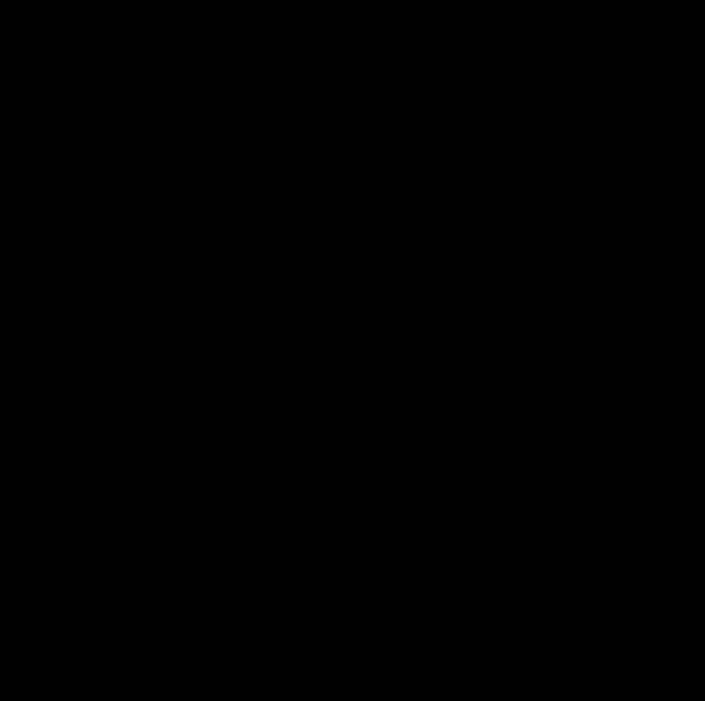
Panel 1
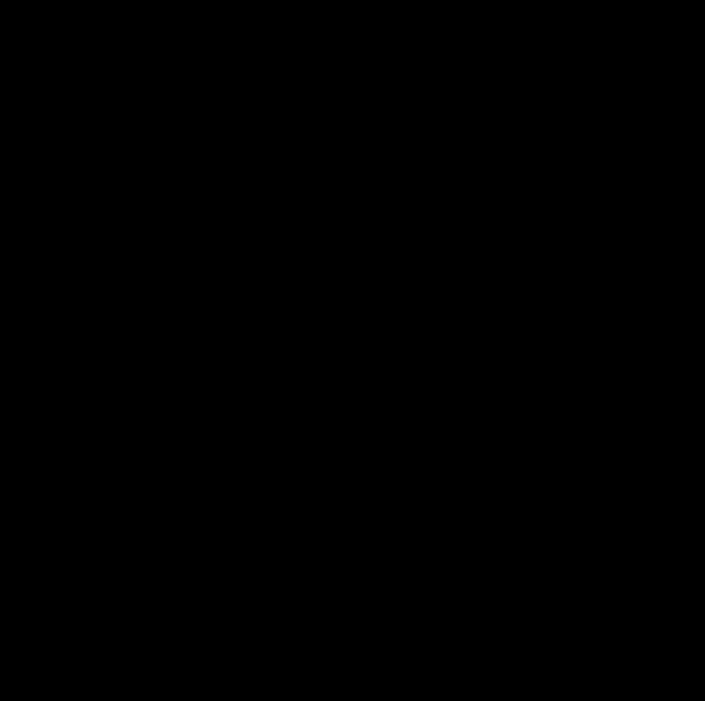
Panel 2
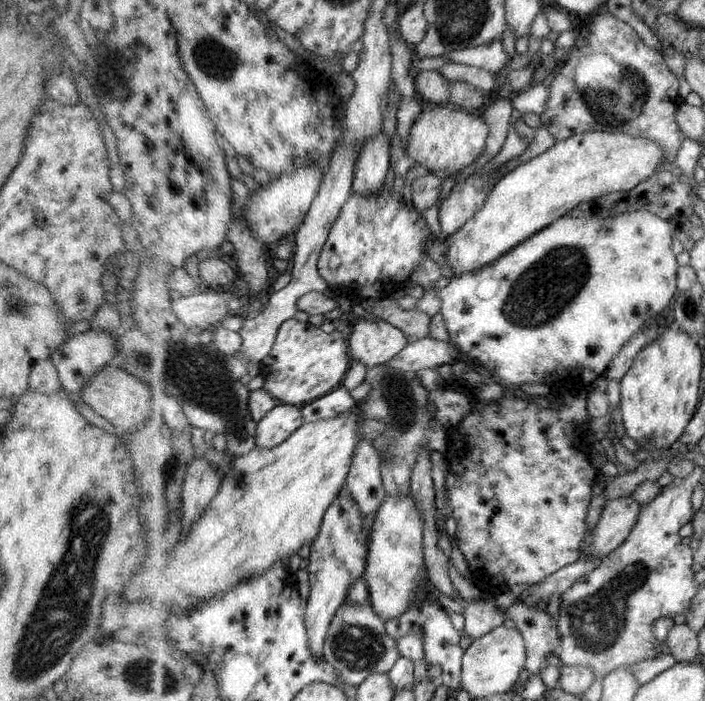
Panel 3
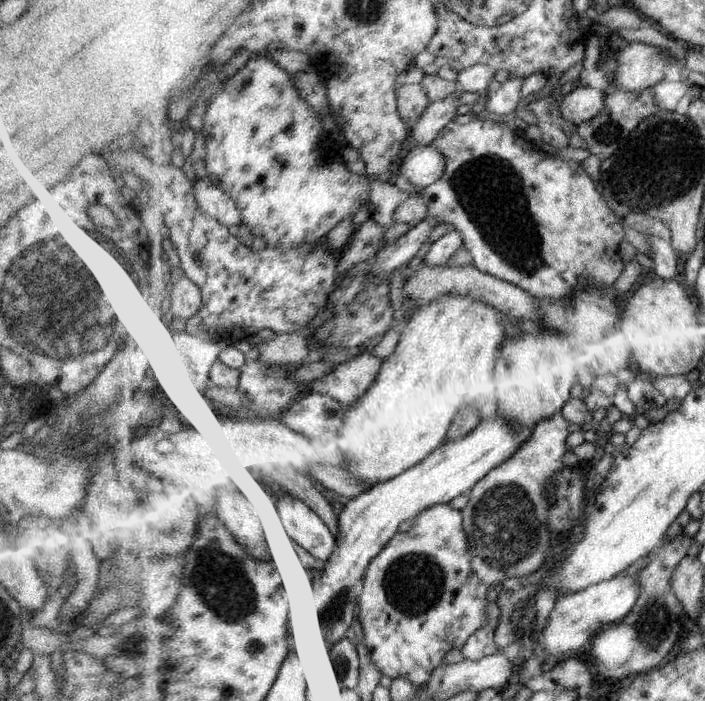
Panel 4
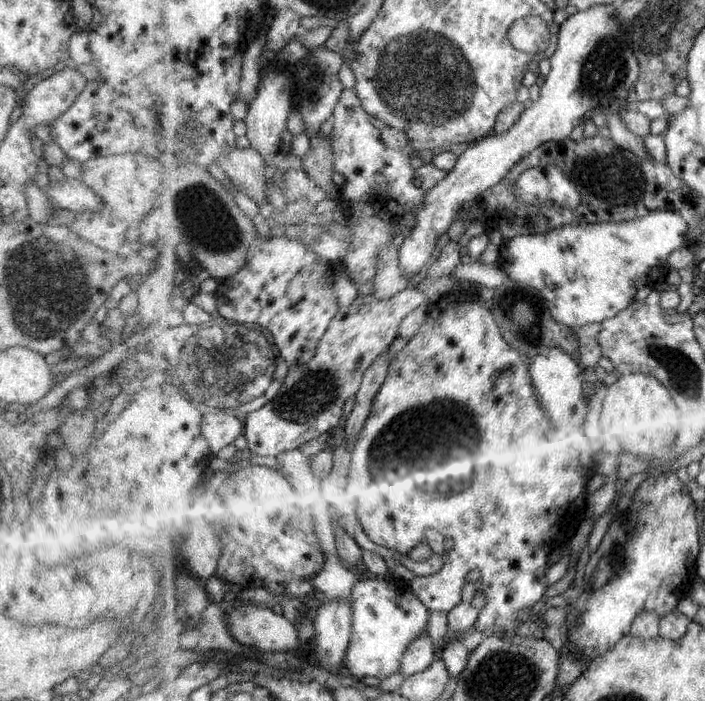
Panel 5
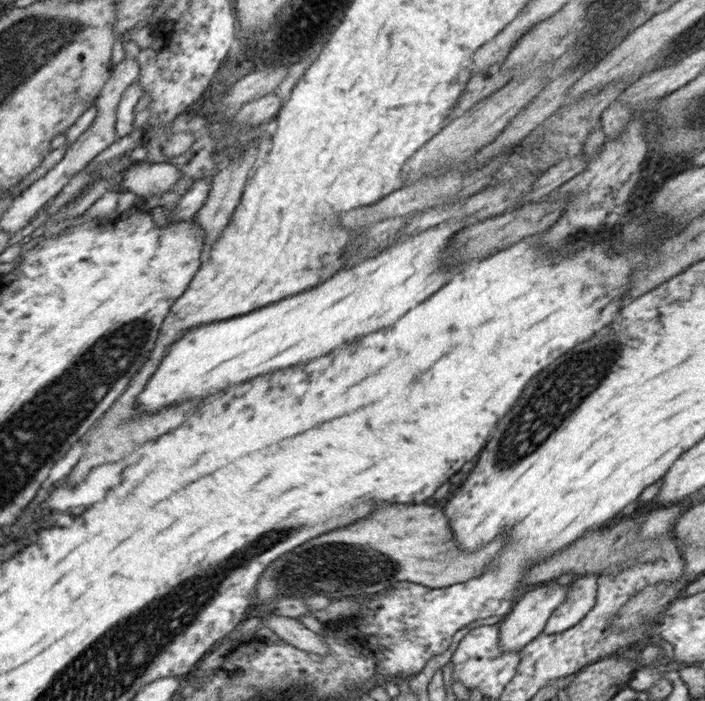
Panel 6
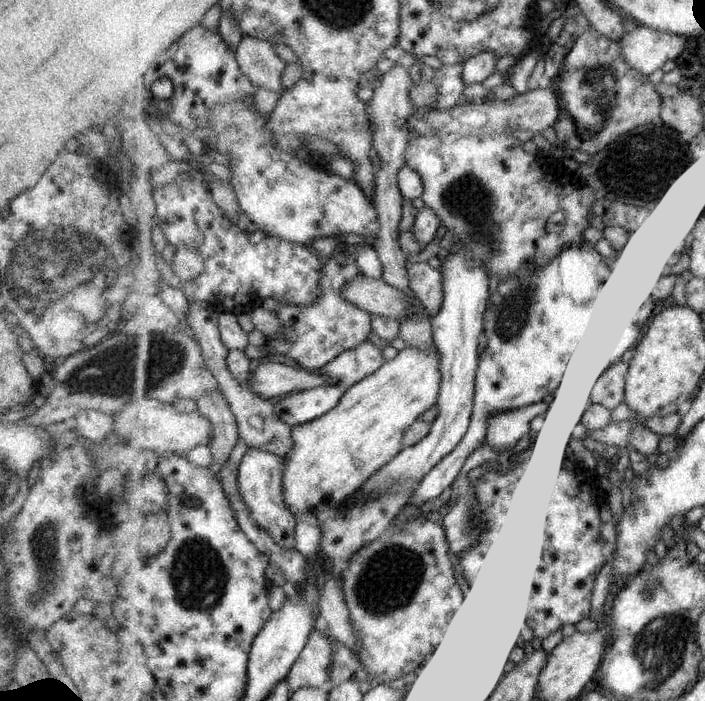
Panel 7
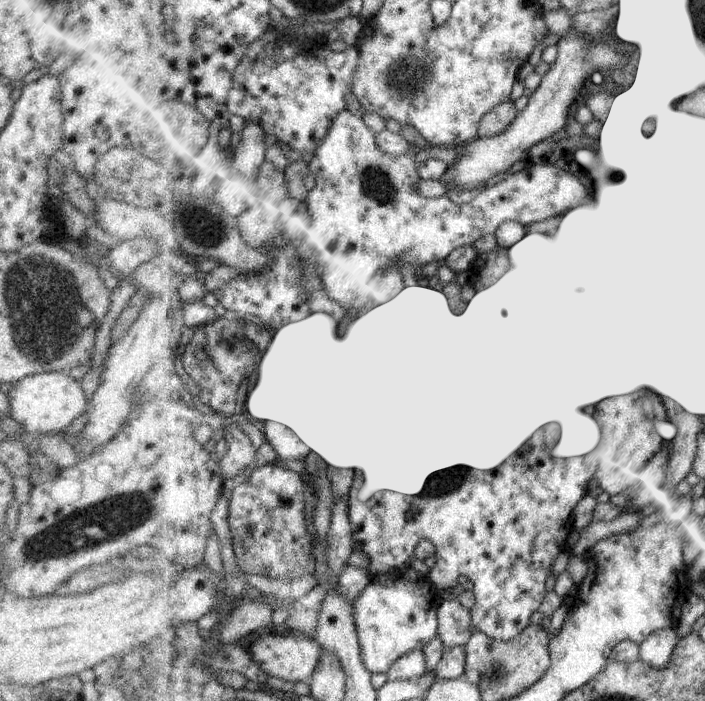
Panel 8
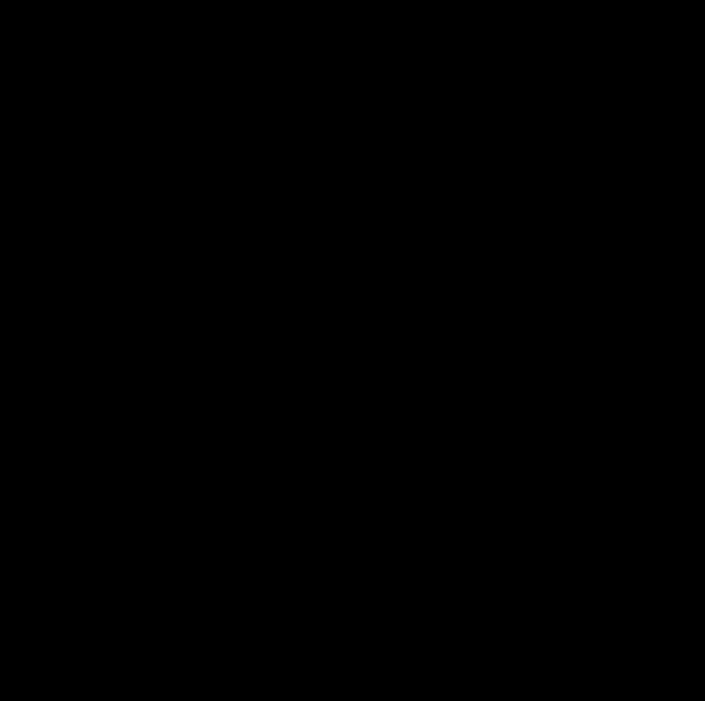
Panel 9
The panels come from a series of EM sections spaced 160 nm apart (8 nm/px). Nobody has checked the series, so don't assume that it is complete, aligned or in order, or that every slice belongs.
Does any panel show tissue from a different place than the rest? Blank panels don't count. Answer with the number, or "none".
6

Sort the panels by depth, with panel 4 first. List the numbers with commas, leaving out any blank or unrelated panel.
4, 7, 3, 8, 5

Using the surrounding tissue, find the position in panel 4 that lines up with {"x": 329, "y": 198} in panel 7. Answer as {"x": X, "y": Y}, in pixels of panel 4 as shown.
{"x": 341, "y": 197}

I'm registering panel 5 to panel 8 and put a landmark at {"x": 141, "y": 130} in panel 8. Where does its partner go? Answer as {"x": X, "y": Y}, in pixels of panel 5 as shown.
{"x": 145, "y": 134}

